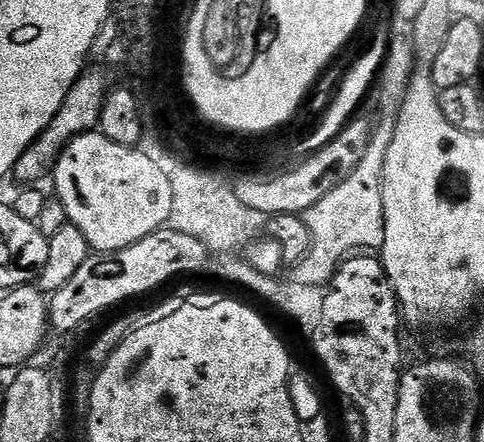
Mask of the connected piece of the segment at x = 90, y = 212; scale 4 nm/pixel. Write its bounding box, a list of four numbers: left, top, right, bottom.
[52,131,172,253]

